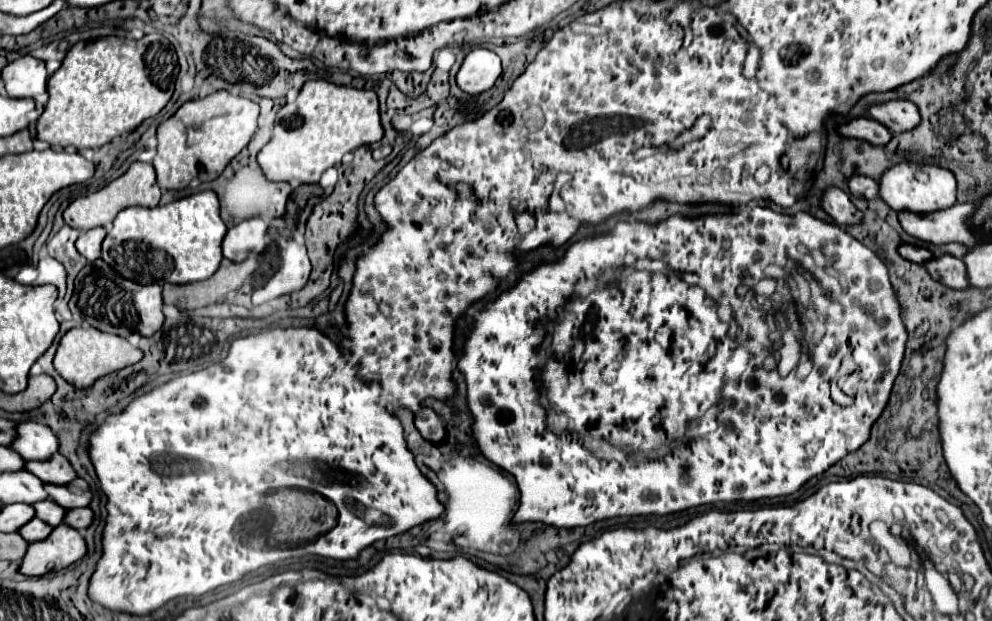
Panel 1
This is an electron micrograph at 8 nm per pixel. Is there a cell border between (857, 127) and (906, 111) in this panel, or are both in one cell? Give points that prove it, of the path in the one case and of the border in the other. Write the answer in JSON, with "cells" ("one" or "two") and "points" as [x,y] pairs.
{"cells":"two","points":[[868,116],[874,118],[874,120],[879,120],[880,124],[885,124],[893,132],[893,135]]}

